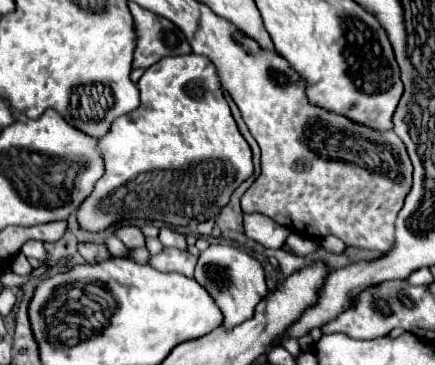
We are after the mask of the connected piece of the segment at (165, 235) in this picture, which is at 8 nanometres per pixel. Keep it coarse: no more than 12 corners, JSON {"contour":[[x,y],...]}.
{"contour":[[170,225],[160,228],[164,247],[187,250],[185,235]]}

